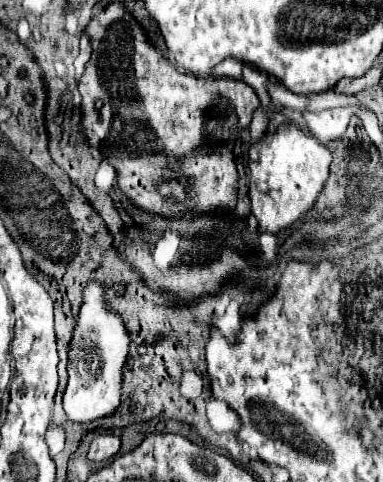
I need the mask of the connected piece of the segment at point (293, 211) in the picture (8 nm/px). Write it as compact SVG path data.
M282 123L272 139L250 145L248 195L250 211L258 221L258 233L280 233L314 207L329 177L332 156L312 135L294 123Z

